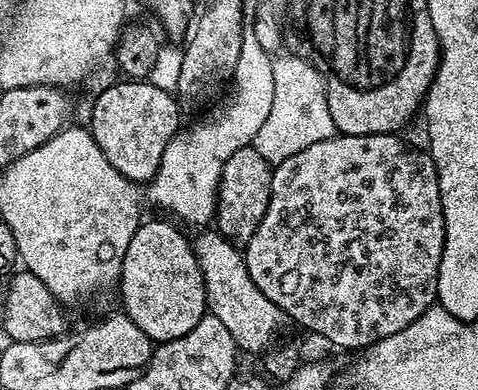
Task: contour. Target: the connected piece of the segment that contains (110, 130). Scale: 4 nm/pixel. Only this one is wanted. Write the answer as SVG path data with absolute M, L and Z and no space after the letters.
M121 79L94 101L88 128L108 163L129 181L149 183L162 169L164 151L178 134L180 110L174 93L160 91L149 79Z

